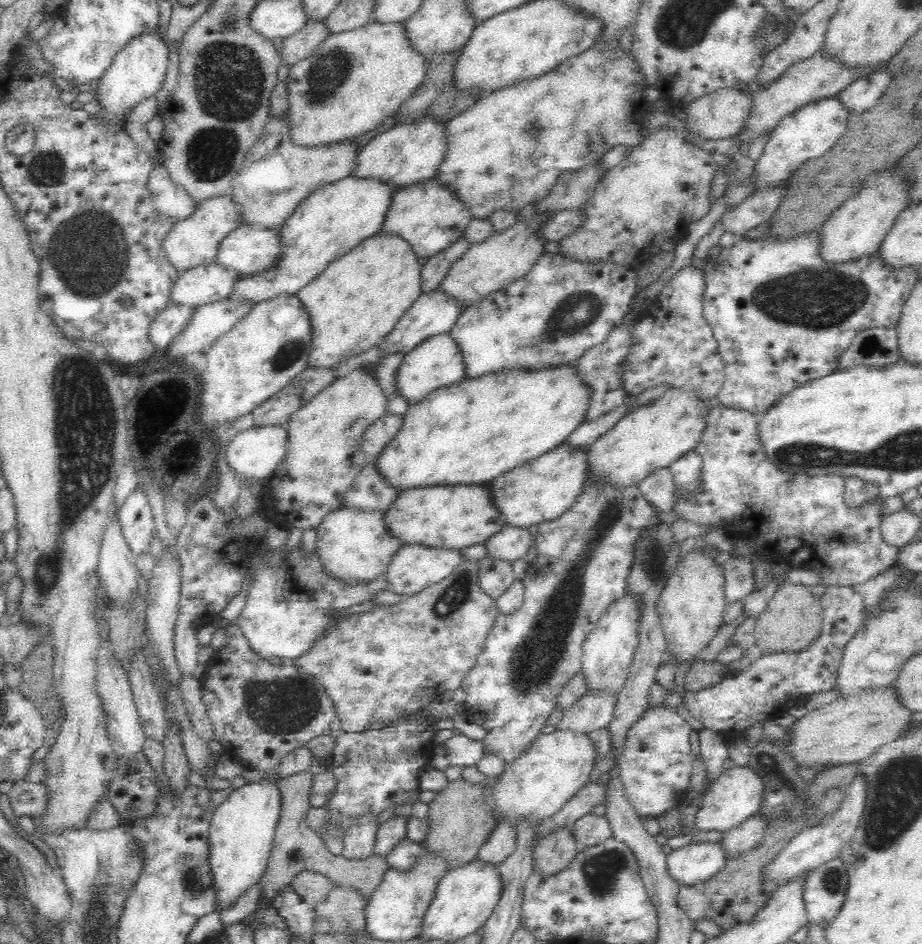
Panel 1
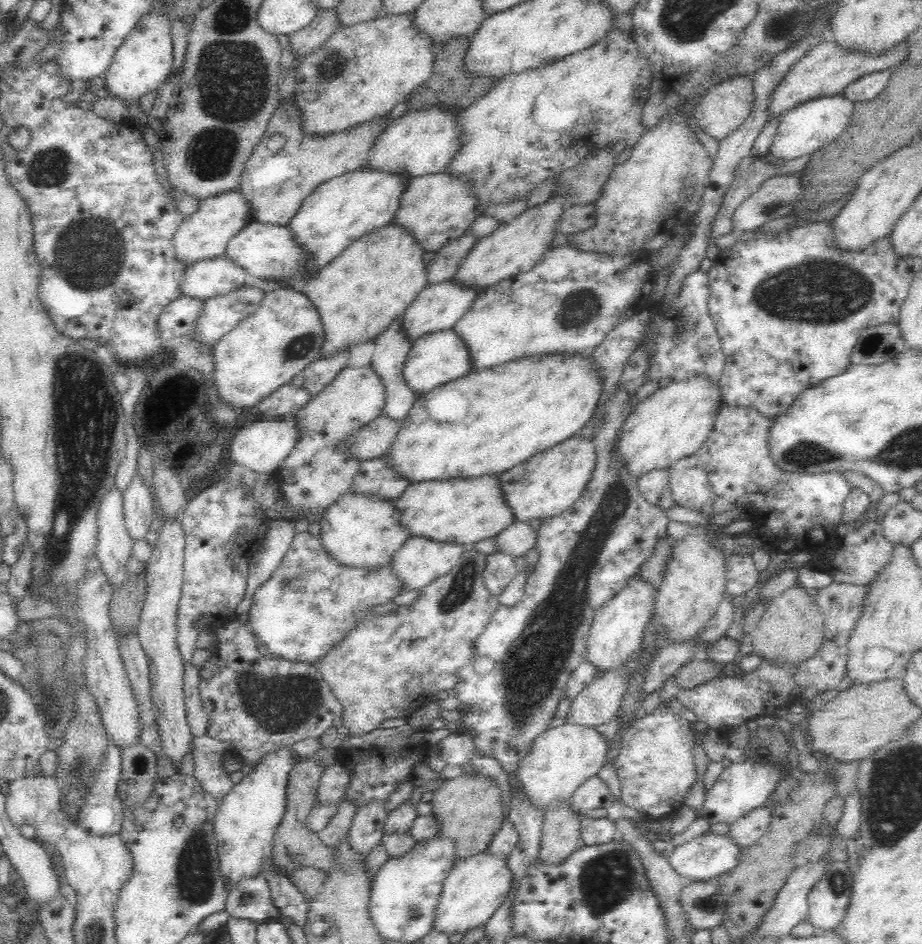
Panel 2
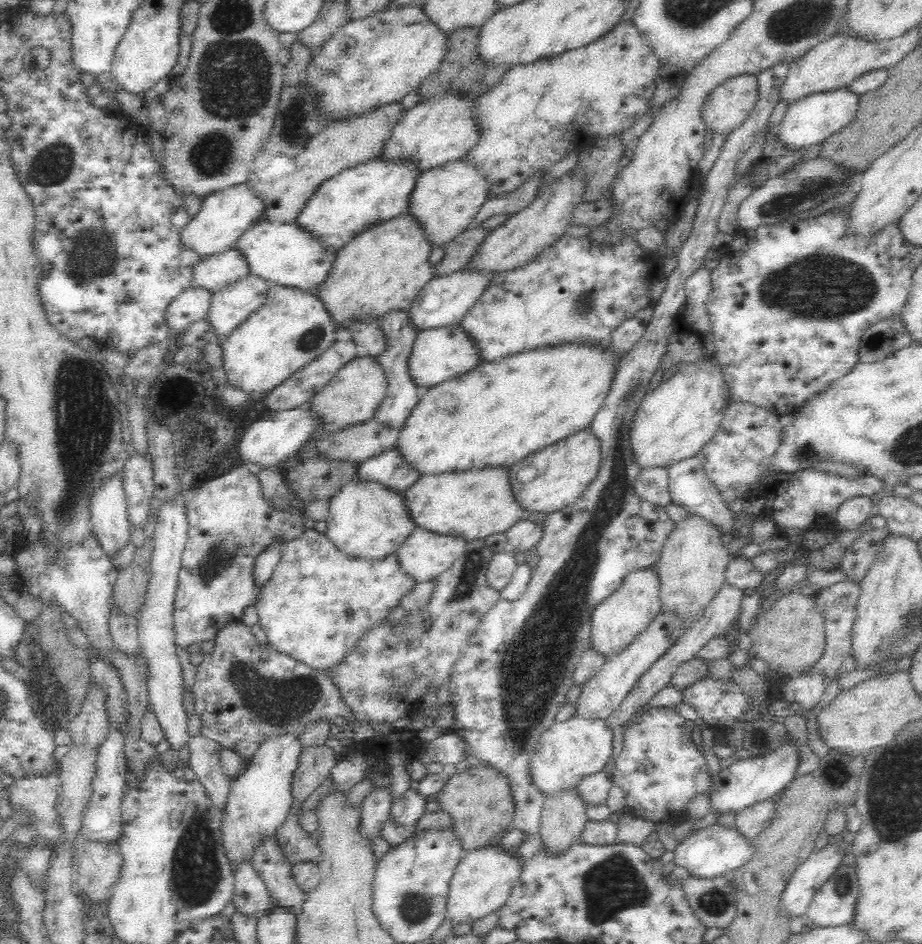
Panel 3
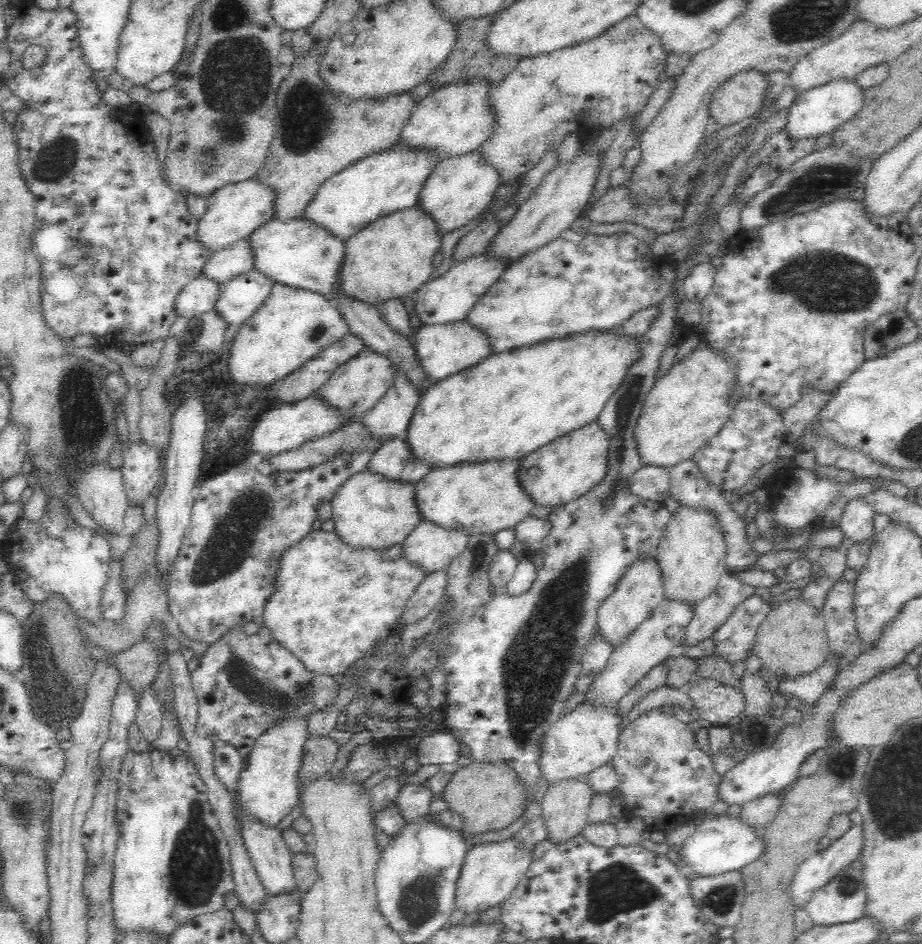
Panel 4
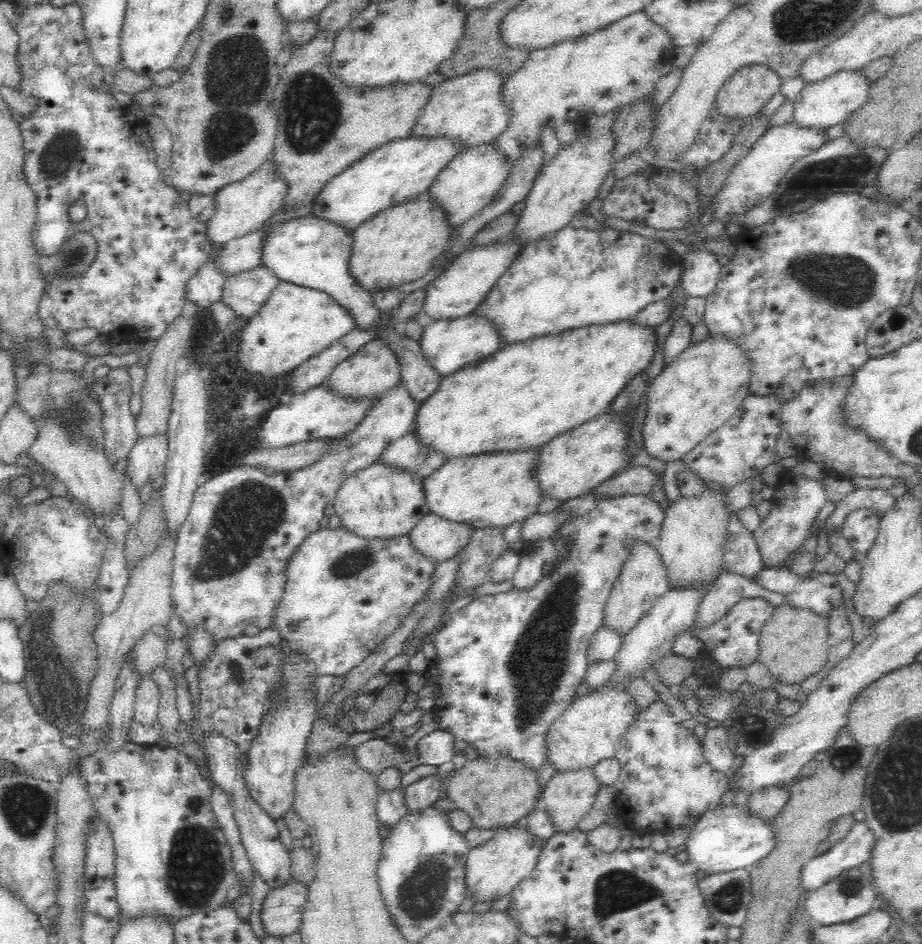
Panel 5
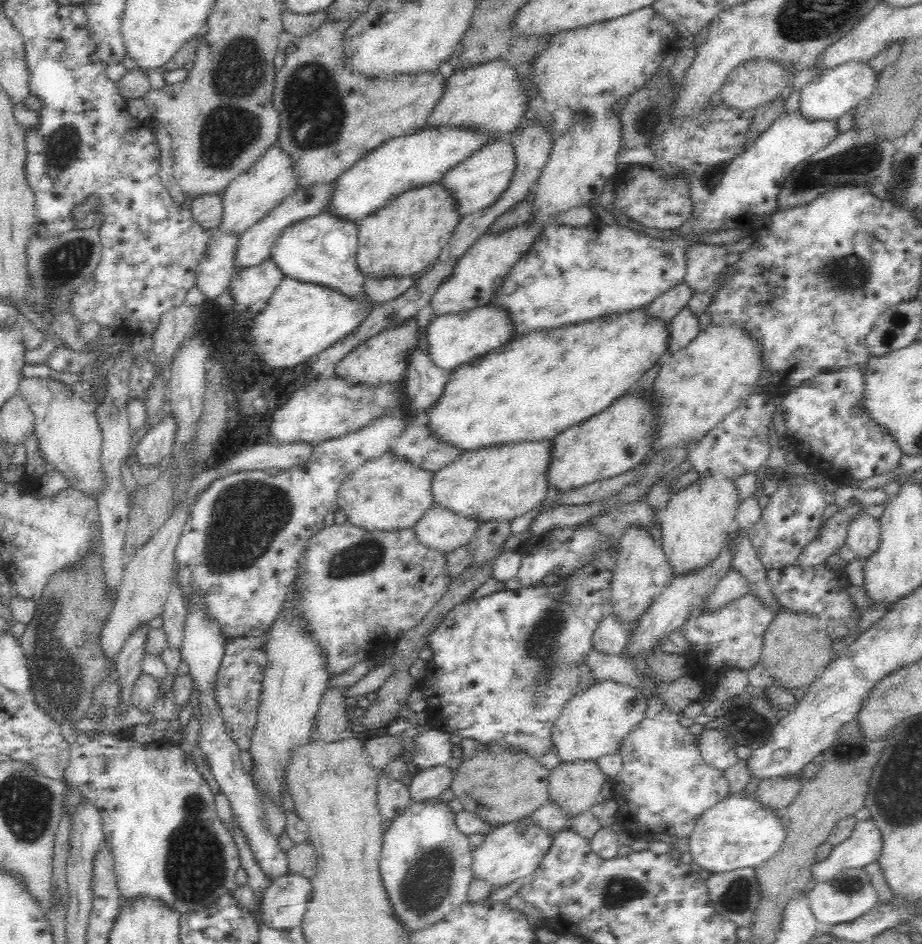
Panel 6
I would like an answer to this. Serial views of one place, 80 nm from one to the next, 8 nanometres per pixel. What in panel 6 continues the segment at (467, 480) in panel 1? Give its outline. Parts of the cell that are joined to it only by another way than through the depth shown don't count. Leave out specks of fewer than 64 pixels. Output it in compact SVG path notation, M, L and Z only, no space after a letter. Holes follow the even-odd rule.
M646 306L592 317L577 323L554 328L539 328L516 333L498 348L478 356L452 371L444 394L426 420L432 431L462 449L475 449L486 445L554 439L565 428L584 422L602 412L636 382L660 359L667 357L670 346L670 322L646 311Z

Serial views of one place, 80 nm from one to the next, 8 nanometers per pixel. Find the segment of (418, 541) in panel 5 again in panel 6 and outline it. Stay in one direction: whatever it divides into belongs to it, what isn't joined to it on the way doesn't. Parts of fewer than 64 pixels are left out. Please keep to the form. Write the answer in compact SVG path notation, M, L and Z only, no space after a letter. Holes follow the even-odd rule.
M433 504L413 527L422 543L450 552L468 543L480 523L476 517L458 515L447 506Z

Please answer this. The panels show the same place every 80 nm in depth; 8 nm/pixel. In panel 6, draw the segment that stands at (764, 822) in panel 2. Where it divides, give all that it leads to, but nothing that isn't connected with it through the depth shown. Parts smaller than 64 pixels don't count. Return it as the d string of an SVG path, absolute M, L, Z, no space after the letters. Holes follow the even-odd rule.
M797 774L792 776L776 776L776 778L762 778L758 782L754 797L760 799L764 805L782 812L790 806L798 792L802 790L803 778Z

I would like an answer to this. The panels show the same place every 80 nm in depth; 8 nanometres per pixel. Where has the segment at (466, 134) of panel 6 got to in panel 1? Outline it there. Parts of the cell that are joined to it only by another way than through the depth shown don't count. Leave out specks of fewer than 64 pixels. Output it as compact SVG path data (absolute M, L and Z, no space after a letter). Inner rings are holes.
M354 175L320 185L300 203L280 228L285 245L283 262L262 274L244 275L228 298L251 298L256 304L282 294L297 295L300 288L312 282L333 261L384 227L392 206L392 196L401 188L392 181L378 177Z

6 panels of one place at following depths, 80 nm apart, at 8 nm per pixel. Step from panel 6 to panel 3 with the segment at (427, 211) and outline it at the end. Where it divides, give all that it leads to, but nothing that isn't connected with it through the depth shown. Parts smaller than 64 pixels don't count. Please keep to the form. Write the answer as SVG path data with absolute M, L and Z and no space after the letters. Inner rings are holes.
M406 211L390 220L380 221L368 230L360 232L358 236L354 236L354 239L339 249L338 259L316 296L324 301L324 305L332 313L336 323L340 324L340 328L347 328L348 320L359 319L366 315L381 318L390 309L401 308L408 311L412 308L420 290L436 277L433 266L428 260L434 248L435 244L428 239L425 225L412 213Z

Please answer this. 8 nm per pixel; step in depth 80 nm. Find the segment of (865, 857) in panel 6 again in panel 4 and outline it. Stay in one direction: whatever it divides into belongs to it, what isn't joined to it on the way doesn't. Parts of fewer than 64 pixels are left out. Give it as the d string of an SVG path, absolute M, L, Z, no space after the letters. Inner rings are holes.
M852 825L848 832L844 834L839 840L833 842L833 844L826 848L824 851L819 851L814 854L812 858L804 860L796 870L794 879L792 880L792 886L790 886L790 893L794 897L794 903L796 908L802 908L812 898L812 895L825 884L828 884L835 876L844 870L846 866L860 860L862 858L862 852L864 852L865 845L867 844L867 838L865 838L864 827L860 825Z

